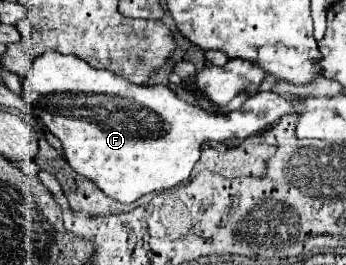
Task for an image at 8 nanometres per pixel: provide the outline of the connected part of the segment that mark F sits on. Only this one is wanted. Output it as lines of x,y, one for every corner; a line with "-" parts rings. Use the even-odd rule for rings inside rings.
46,50
40,54
32,64
30,74
22,80
22,86
24,98
32,106
38,106
42,122
54,136
60,138
70,168
92,180
104,194
124,204
130,204
144,194
184,184
190,178
194,164
200,160
202,144
210,140
246,140
292,112
290,100
272,90
250,96
240,110
230,114
206,112
204,108
178,98
168,86
140,86
114,72
96,70
82,58
74,54
60,54
58,50

